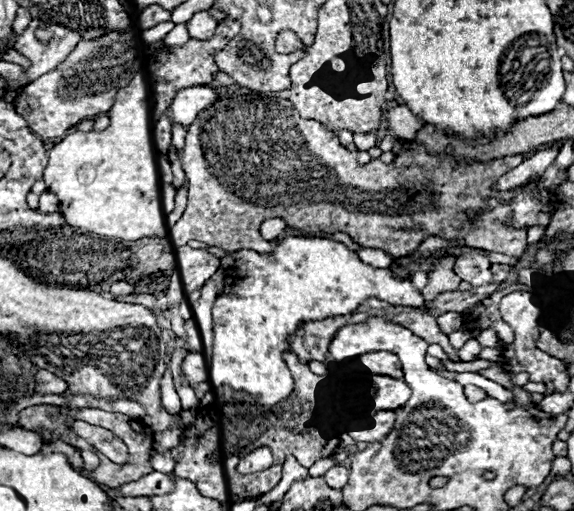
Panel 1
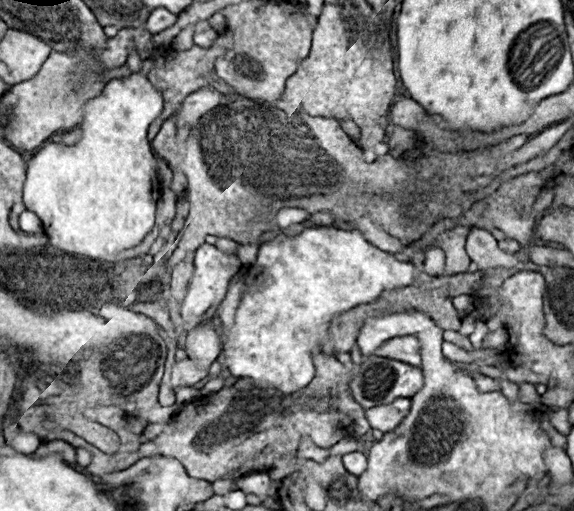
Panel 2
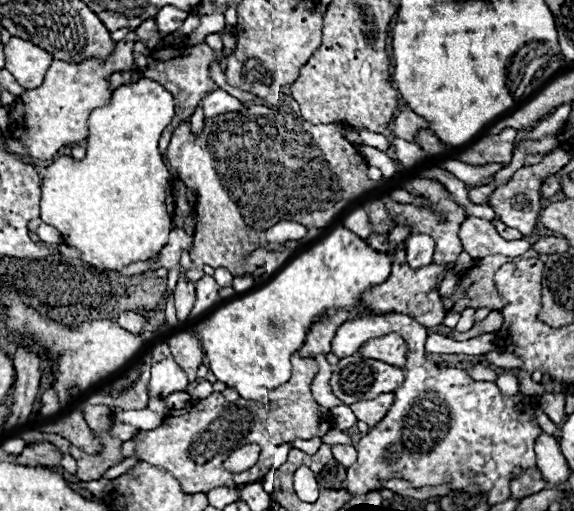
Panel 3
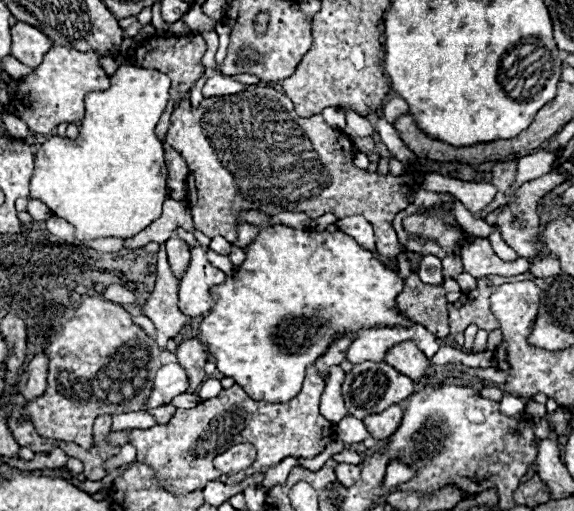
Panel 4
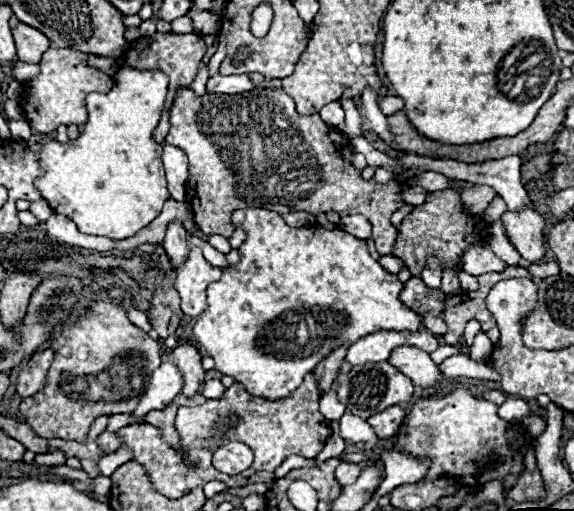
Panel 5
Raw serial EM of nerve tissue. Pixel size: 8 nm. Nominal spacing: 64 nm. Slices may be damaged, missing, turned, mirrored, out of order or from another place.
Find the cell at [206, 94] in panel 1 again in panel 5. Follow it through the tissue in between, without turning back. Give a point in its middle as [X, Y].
[234, 84]

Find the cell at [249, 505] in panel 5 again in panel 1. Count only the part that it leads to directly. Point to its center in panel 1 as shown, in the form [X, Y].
[242, 510]

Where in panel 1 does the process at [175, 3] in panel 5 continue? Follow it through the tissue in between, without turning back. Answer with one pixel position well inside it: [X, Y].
[154, 16]

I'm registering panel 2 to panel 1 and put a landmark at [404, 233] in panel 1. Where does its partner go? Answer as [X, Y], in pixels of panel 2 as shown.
[415, 220]

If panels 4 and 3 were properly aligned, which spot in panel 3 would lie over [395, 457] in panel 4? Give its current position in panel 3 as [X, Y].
[389, 440]

